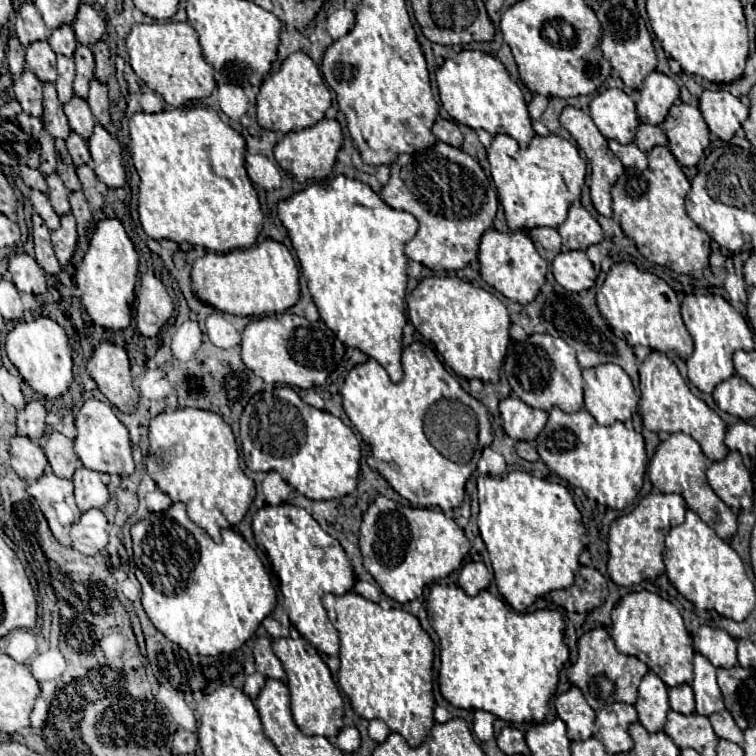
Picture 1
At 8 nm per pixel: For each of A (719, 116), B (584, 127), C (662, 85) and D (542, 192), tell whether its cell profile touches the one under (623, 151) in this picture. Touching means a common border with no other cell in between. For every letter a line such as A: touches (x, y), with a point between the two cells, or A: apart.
A: apart
B: touches (615, 154)
C: apart
D: apart

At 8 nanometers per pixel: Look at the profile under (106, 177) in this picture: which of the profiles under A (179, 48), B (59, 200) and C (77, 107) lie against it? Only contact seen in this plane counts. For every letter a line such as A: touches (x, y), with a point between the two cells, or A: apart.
A: apart
B: apart
C: touches (91, 133)

